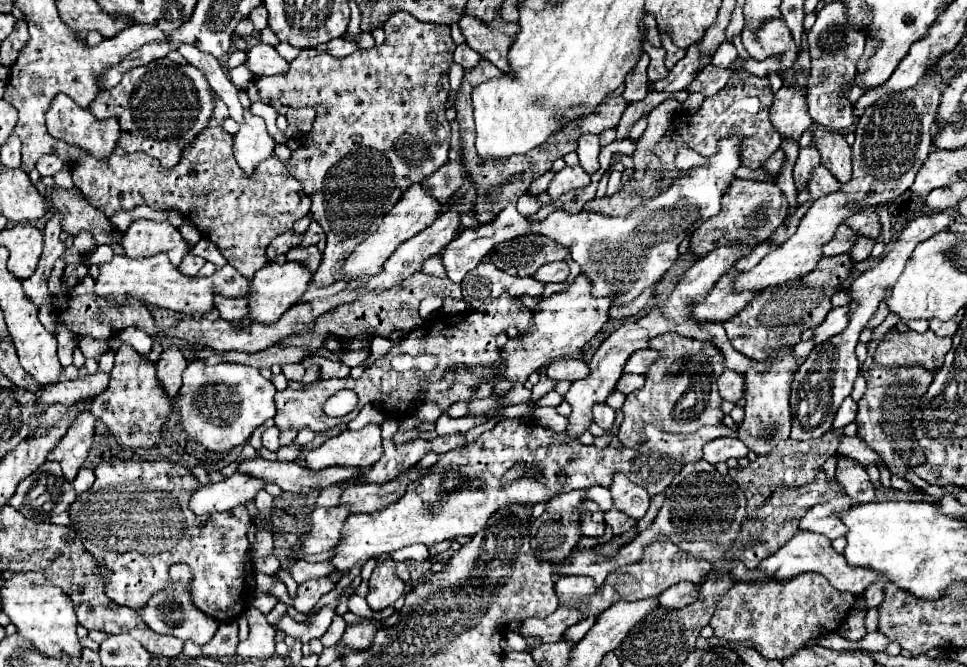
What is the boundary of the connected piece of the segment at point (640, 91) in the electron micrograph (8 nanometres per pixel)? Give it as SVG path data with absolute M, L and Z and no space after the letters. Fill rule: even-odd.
M642 53L636 67L632 69L632 75L626 75L626 91L622 93L622 97L628 101L628 103L634 103L634 101L642 101L648 93L648 77L646 77L646 67L648 67L648 55Z

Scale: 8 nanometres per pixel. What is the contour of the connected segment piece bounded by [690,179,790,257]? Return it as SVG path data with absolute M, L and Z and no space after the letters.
M736 179L728 193L724 193L722 199L722 211L716 217L710 217L704 221L692 235L690 247L694 249L694 255L702 257L708 251L714 251L716 247L724 243L732 243L732 239L748 239L750 243L760 243L776 227L786 219L790 211L790 205L786 201L786 195L780 191L780 187L772 181L752 181L752 179Z

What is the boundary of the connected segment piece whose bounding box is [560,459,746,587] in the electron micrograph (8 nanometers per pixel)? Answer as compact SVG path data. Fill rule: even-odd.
M700 459L696 463L688 463L682 467L682 471L674 477L674 481L664 491L664 503L652 521L652 525L636 535L636 539L630 545L624 545L620 553L614 557L594 557L592 549L586 551L574 551L570 557L560 561L562 575L588 575L596 581L596 587L604 583L604 579L616 571L618 567L640 563L644 547L648 547L652 541L658 541L660 537L670 539L676 547L680 547L686 555L694 555L696 559L704 561L726 561L728 553L732 551L734 543L738 541L738 533L742 529L742 521L746 519L746 495L738 487L736 481L732 481L728 475L718 473L714 465L710 465L706 459Z

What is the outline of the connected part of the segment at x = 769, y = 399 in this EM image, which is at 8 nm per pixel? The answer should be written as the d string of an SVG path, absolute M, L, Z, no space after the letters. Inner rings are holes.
M792 345L768 347L766 355L768 359L762 361L766 371L746 371L746 417L738 427L738 439L742 439L744 445L756 455L768 455L768 451L772 451L780 439L788 439L792 425L790 385L796 369L800 367L800 361L794 357Z

